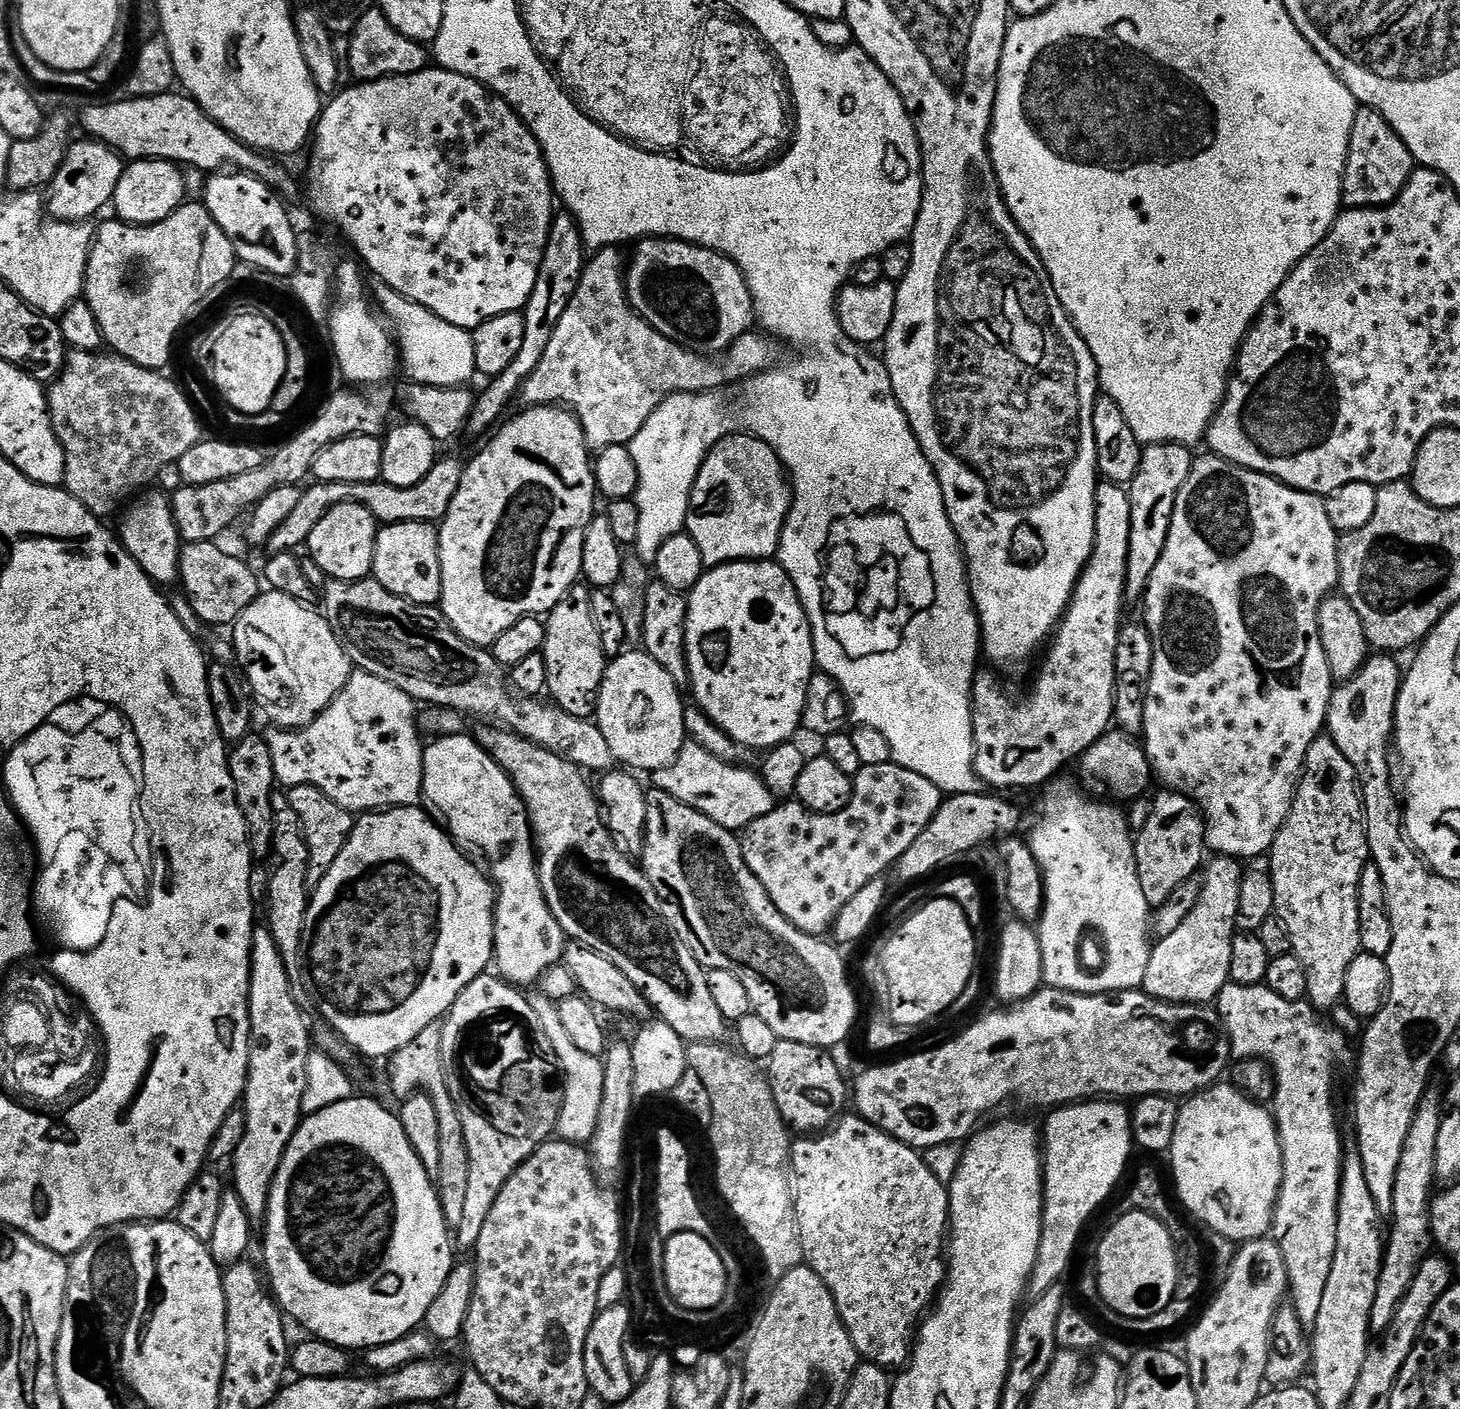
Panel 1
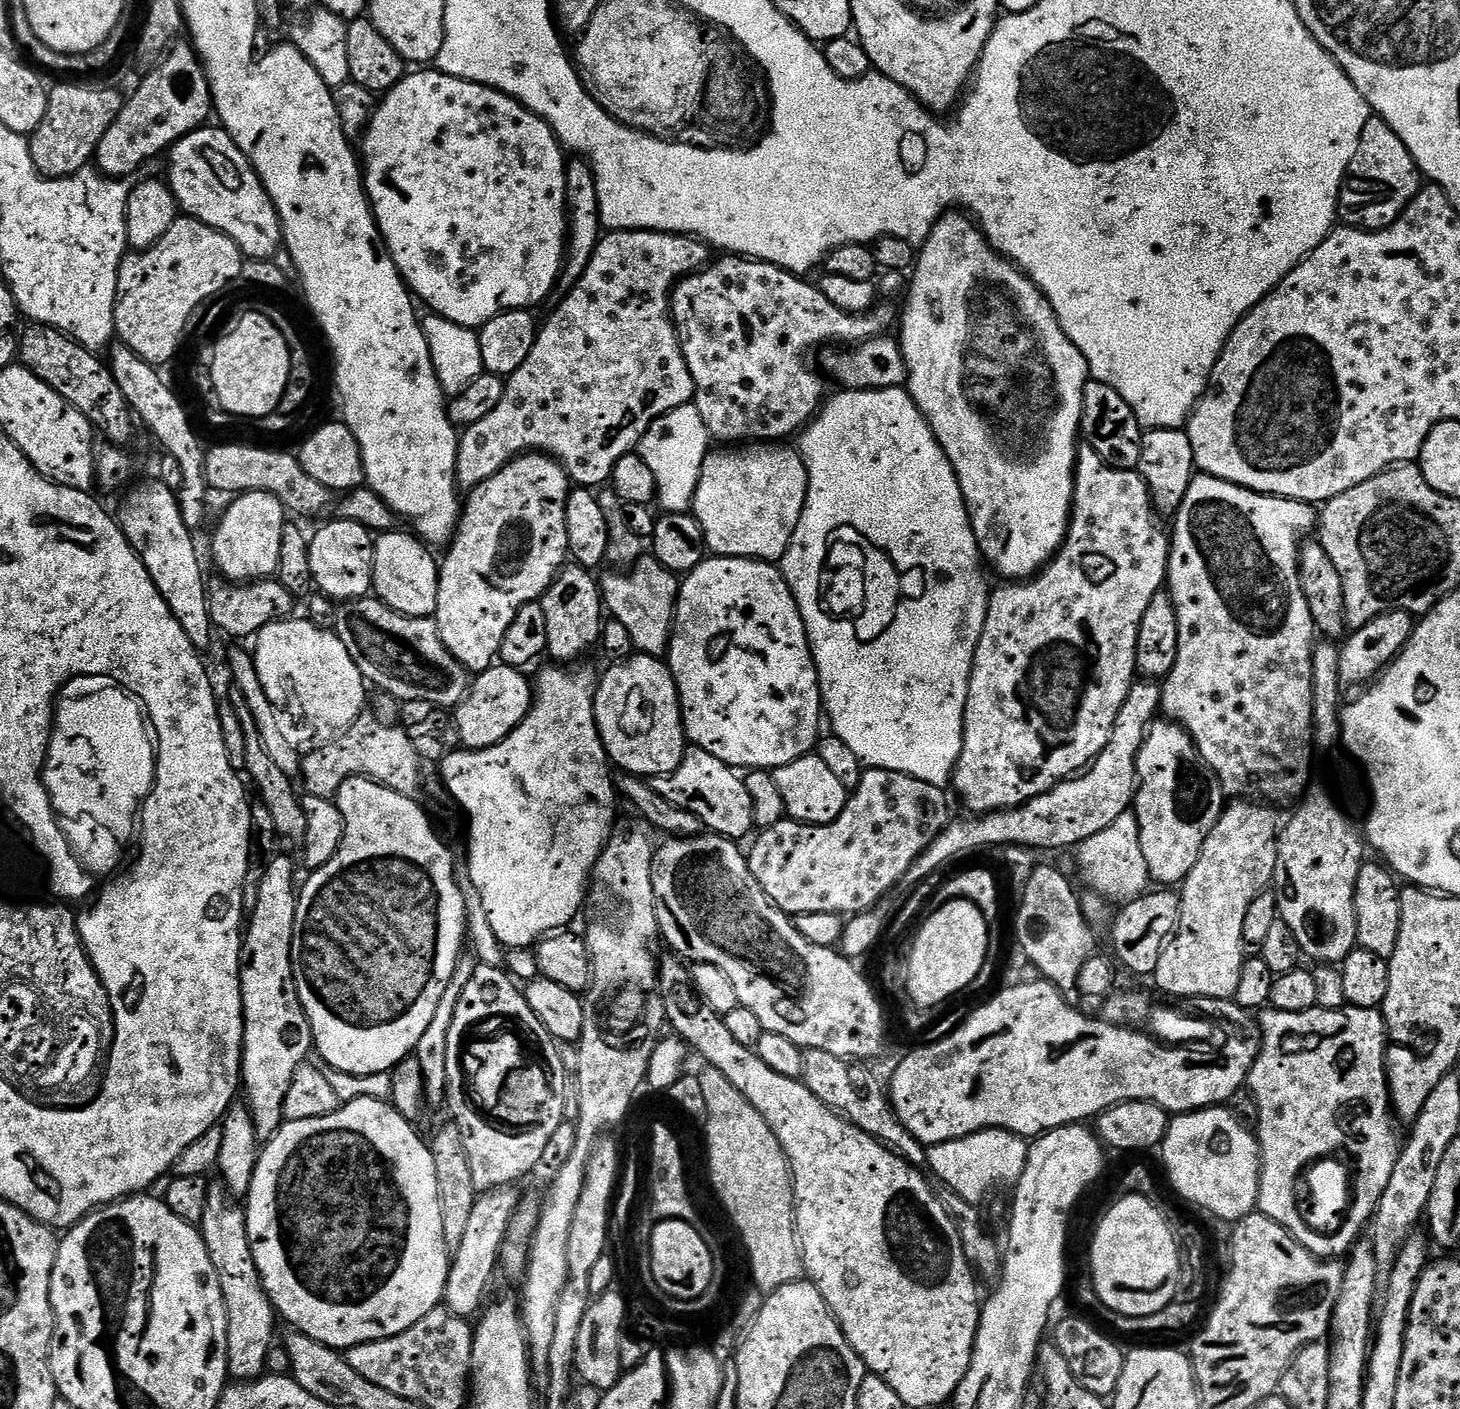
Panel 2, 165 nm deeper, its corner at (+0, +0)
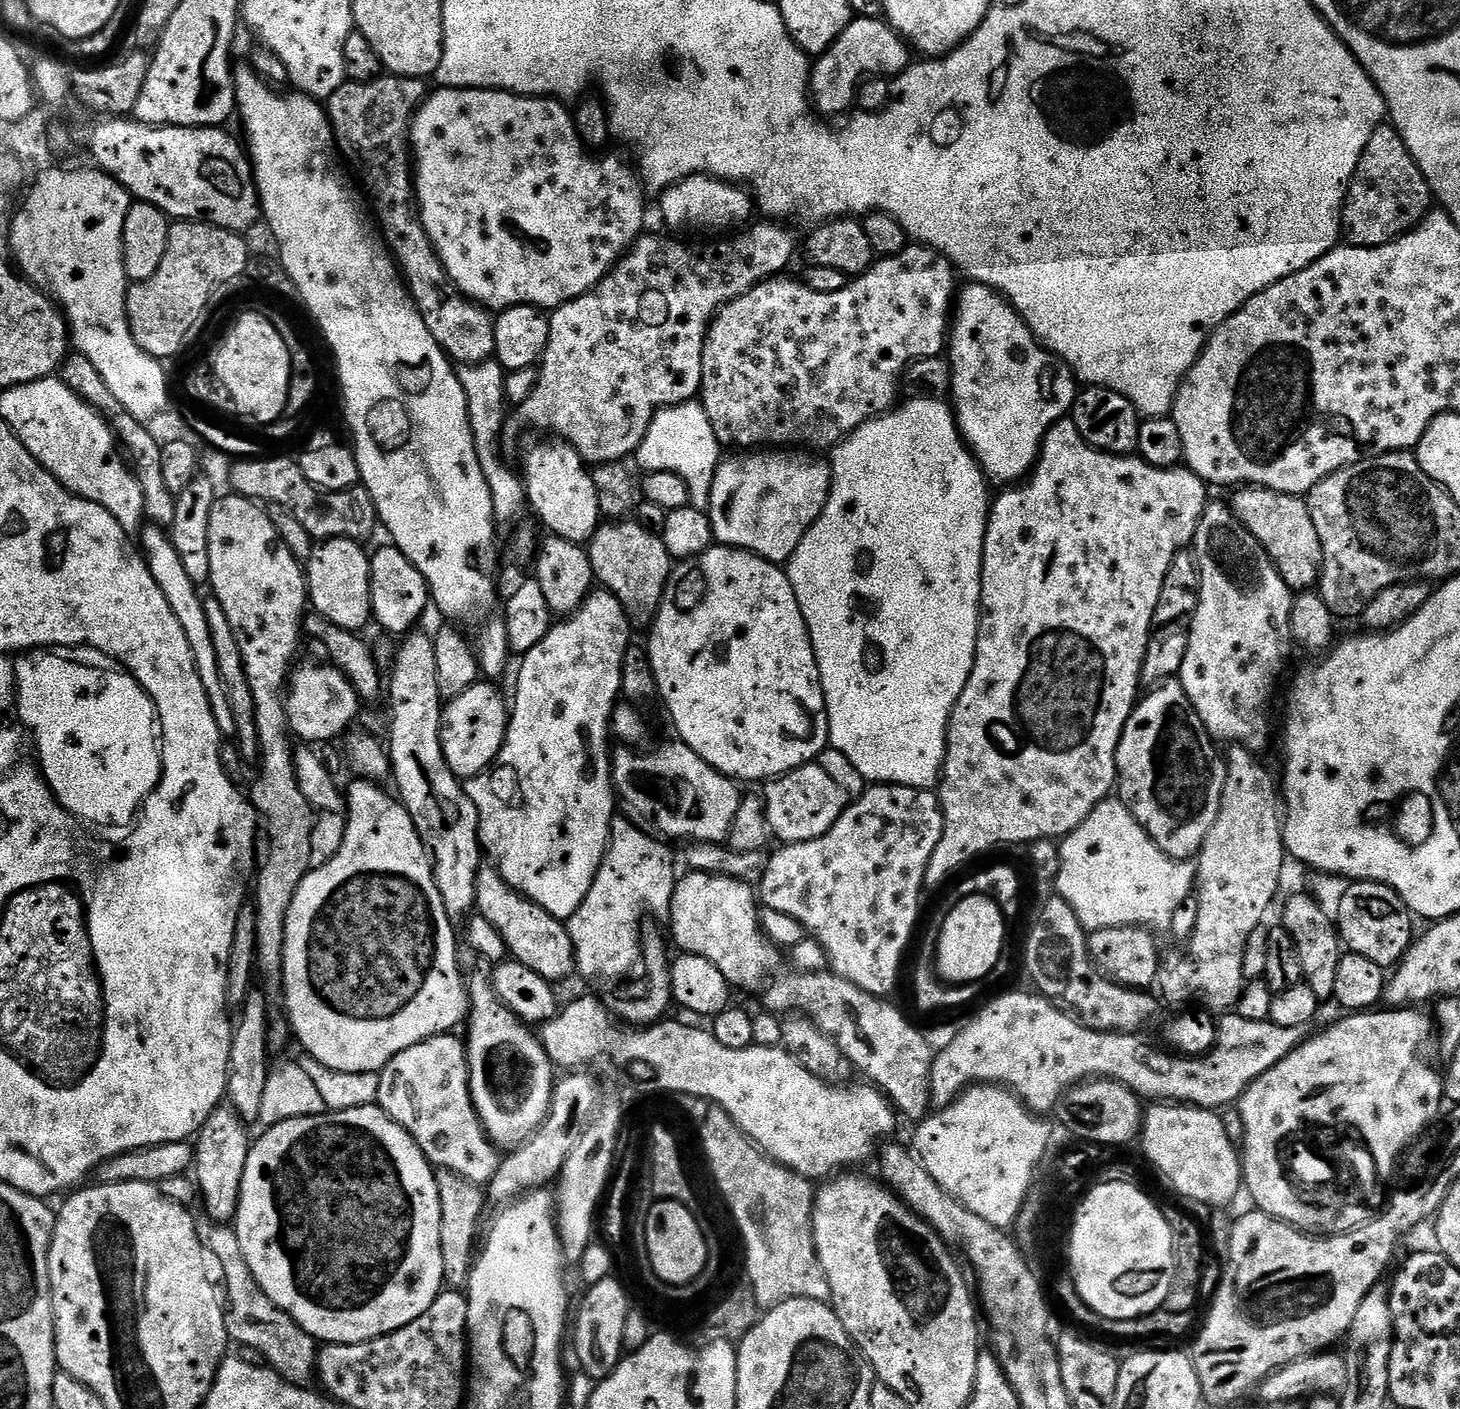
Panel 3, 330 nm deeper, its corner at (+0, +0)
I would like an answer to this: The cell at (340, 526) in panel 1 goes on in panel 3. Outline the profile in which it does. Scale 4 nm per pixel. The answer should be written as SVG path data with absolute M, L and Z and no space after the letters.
M322 540L313 547L306 562L306 579L308 582L308 599L311 607L334 623L335 626L359 633L367 626L372 615L372 561L369 553L364 553L365 545L355 540Z

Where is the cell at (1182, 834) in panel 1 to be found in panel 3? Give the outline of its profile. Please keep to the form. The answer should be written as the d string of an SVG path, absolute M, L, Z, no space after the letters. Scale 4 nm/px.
M1179 679L1157 683L1148 697L1132 709L1116 751L1118 796L1162 851L1175 860L1192 860L1204 845L1214 818L1220 813L1222 790L1226 782L1226 760L1216 753L1217 745L1206 730L1198 710L1190 702Z

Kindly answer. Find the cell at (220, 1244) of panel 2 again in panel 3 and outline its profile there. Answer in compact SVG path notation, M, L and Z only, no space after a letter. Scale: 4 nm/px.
M221 1106L212 1111L210 1118L206 1118L194 1140L194 1179L198 1196L202 1204L204 1200L207 1219L217 1224L228 1224L236 1219L250 1147L248 1128L249 1125L236 1113L235 1108Z

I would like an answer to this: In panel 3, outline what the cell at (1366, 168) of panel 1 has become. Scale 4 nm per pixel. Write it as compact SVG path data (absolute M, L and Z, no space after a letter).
M1385 122L1381 124L1378 130L1374 130L1374 134L1370 134L1370 142L1366 142L1366 150L1362 150L1362 158L1358 162L1358 166L1354 170L1352 180L1348 183L1348 194L1344 198L1344 211L1342 213L1342 232L1345 237L1349 236L1349 241L1355 242L1360 246L1375 246L1377 244L1388 244L1391 240L1397 240L1400 236L1403 236L1405 232L1409 232L1411 228L1416 227L1430 211L1430 205L1433 203L1434 197L1432 195L1432 189L1428 187L1426 178L1422 174L1422 170L1414 162L1414 158L1410 154L1410 150L1406 146L1406 142L1398 134L1398 130L1393 128L1391 123Z

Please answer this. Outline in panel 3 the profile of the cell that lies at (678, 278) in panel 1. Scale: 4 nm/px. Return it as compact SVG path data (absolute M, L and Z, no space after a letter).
M919 242L909 243L907 248L903 248L898 254L893 256L885 256L877 259L871 268L867 268L865 272L855 278L849 279L845 283L842 290L834 290L833 292L819 292L814 290L808 284L804 283L803 279L796 278L791 280L788 274L781 274L778 276L769 276L768 279L760 281L748 291L743 292L741 296L735 296L732 301L724 305L715 316L712 317L712 325L708 327L708 337L704 340L704 349L702 350L702 382L700 383L700 391L698 393L698 402L706 410L706 418L710 418L710 426L714 426L714 434L718 438L718 442L722 446L728 444L737 444L735 447L740 450L752 450L757 446L795 446L800 450L831 450L844 439L848 433L856 429L859 424L864 424L867 420L871 420L874 416L879 416L886 412L891 412L896 400L896 383L902 380L906 369L913 360L925 360L927 356L940 356L945 351L946 341L950 335L950 313L954 308L954 297L958 292L958 283L956 284L956 276L958 277L957 269L954 267L951 260L942 252L936 252L934 249L928 247L927 244Z

